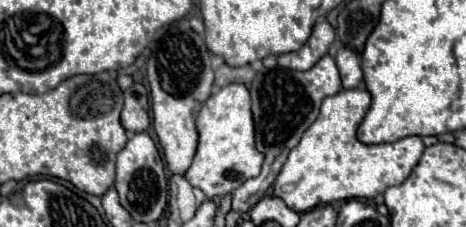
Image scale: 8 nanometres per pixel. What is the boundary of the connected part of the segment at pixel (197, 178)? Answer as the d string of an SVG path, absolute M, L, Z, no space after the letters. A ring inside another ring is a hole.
M229 84L217 94L209 96L197 114L197 132L199 144L193 158L193 164L185 172L185 178L191 186L201 188L205 196L215 198L239 188L247 178L261 172L263 154L255 148L255 130L251 116L251 98L249 90L243 84Z

